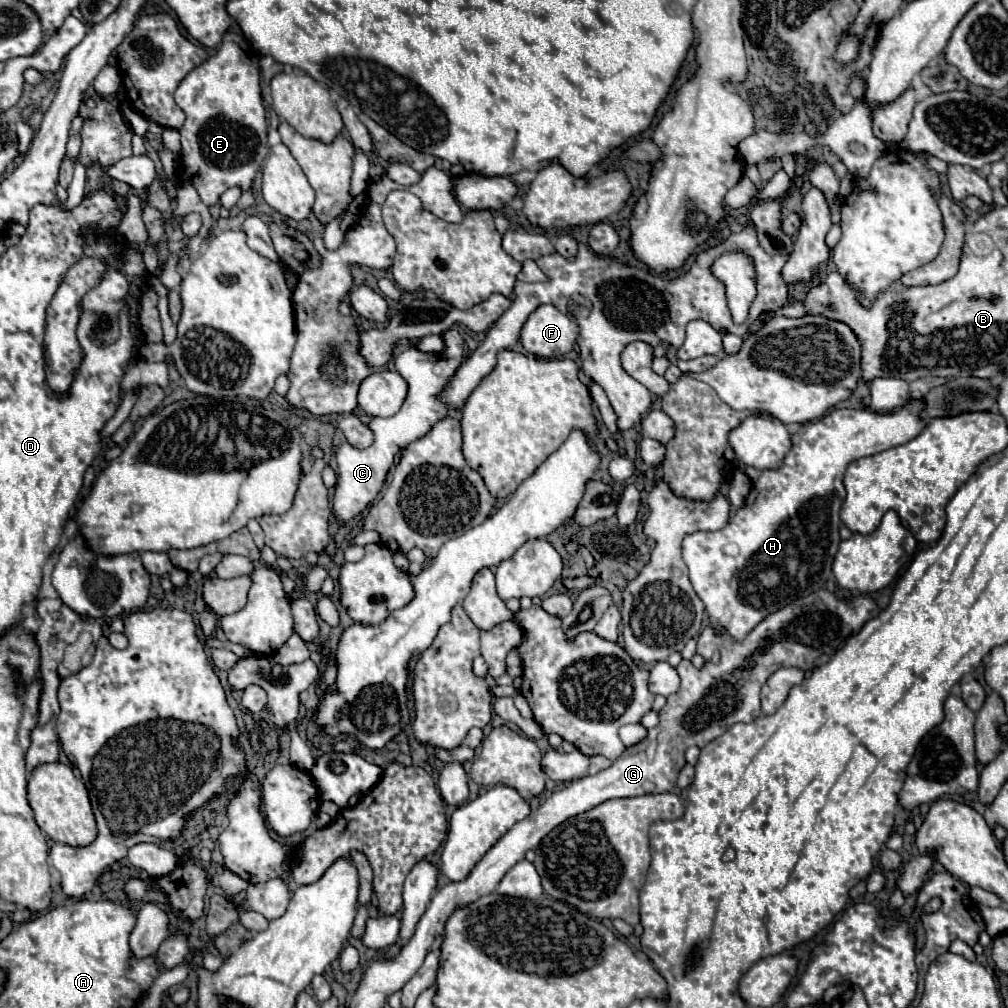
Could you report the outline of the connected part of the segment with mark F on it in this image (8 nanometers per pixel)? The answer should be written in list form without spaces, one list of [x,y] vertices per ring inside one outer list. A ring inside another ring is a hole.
[[[553,305],[537,307],[521,329],[523,347],[541,357],[555,359],[569,353],[577,339],[577,325]]]

